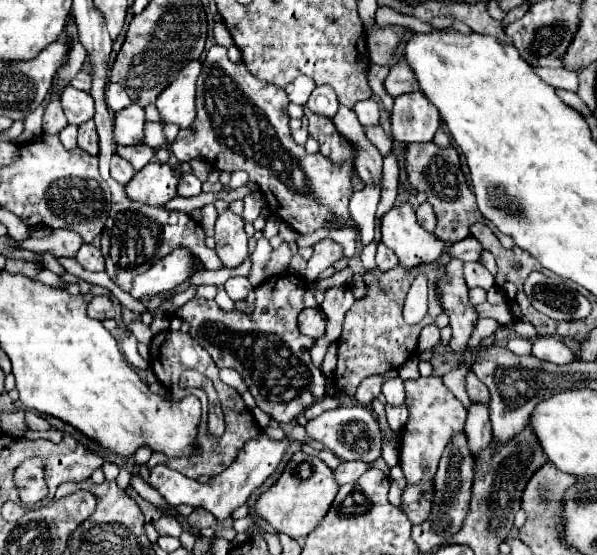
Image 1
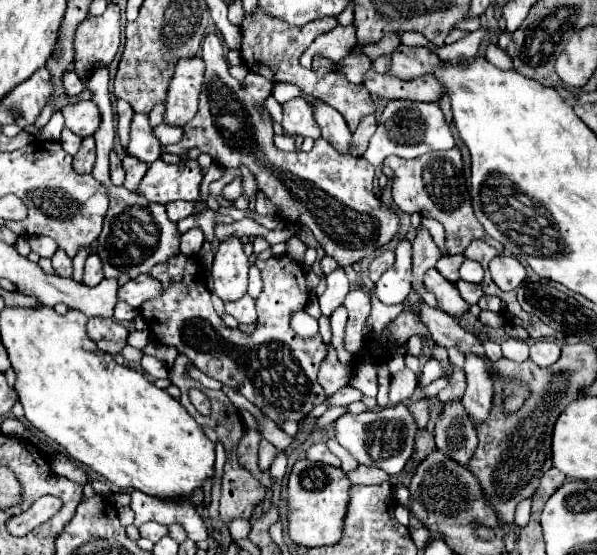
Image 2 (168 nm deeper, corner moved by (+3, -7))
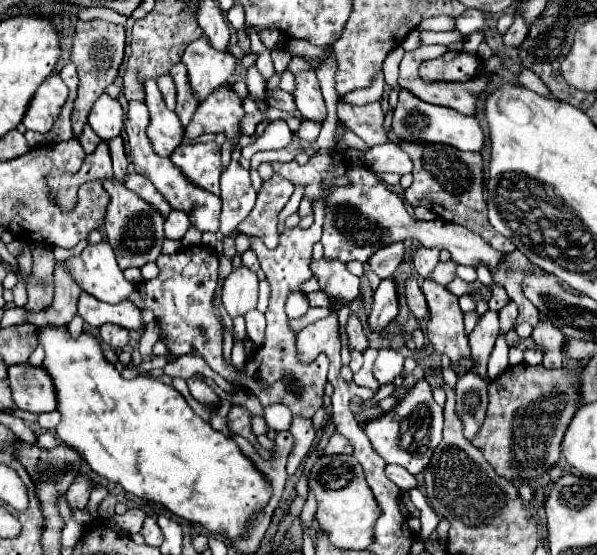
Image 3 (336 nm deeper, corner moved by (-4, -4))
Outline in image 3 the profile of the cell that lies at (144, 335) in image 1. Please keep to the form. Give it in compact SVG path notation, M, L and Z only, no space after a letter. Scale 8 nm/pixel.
M103 324L101 326L101 340L105 344L109 344L111 348L121 348L121 346L127 346L129 332L125 328L115 326L115 324Z

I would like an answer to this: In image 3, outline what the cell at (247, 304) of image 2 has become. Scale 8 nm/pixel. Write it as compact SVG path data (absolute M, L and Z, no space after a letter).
M251 310L245 314L245 322L247 322L247 336L255 342L255 346L259 342L263 342L265 336L265 314L259 310Z

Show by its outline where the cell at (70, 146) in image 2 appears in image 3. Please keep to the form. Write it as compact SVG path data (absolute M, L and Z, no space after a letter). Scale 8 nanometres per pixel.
M85 124L85 126L83 126L83 134L81 134L81 136L77 136L77 140L81 142L81 146L83 146L83 150L85 150L87 154L91 154L91 152L95 150L95 146L101 142L101 140L99 140L99 136L95 136L95 132L91 130L91 126L89 126L89 124Z

